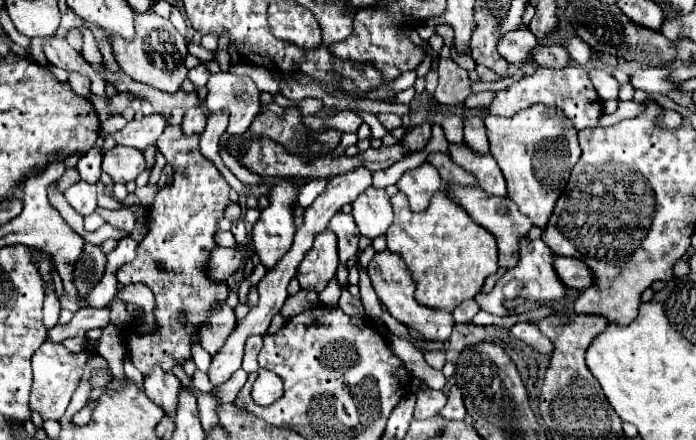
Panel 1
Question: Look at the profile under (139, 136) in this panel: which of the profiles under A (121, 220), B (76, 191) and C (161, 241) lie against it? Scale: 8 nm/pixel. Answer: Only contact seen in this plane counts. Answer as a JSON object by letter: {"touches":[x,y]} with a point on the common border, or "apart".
{"A":"apart","B":"apart","C":{"touches":[160,135]}}

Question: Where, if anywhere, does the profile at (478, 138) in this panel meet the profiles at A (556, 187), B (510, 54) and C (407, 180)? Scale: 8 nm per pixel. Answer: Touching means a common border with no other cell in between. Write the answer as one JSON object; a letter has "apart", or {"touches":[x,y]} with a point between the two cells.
{"A":{"touches":[486,132]},"B":"apart","C":"apart"}

